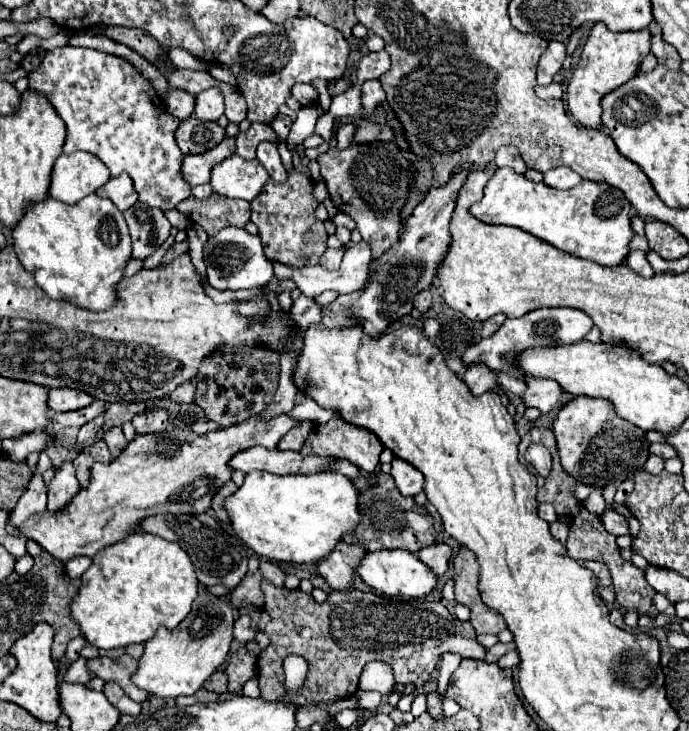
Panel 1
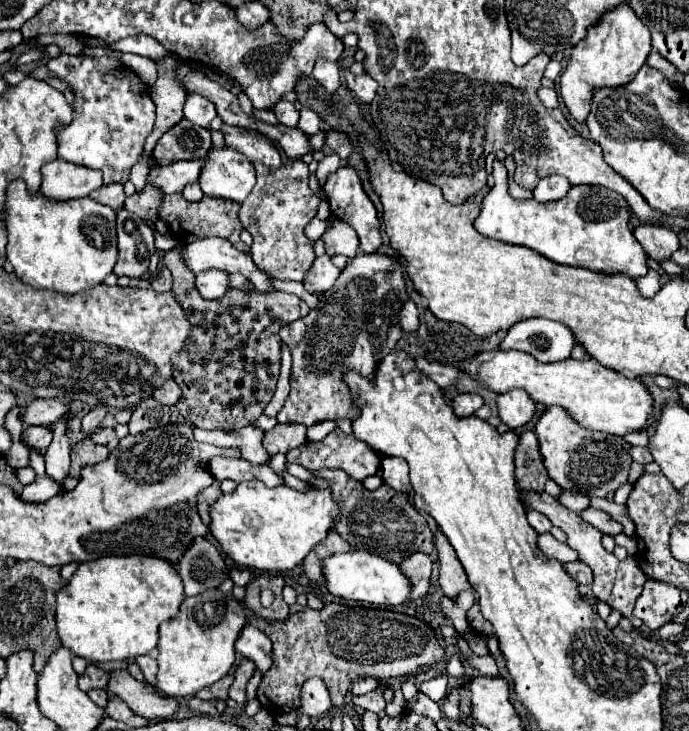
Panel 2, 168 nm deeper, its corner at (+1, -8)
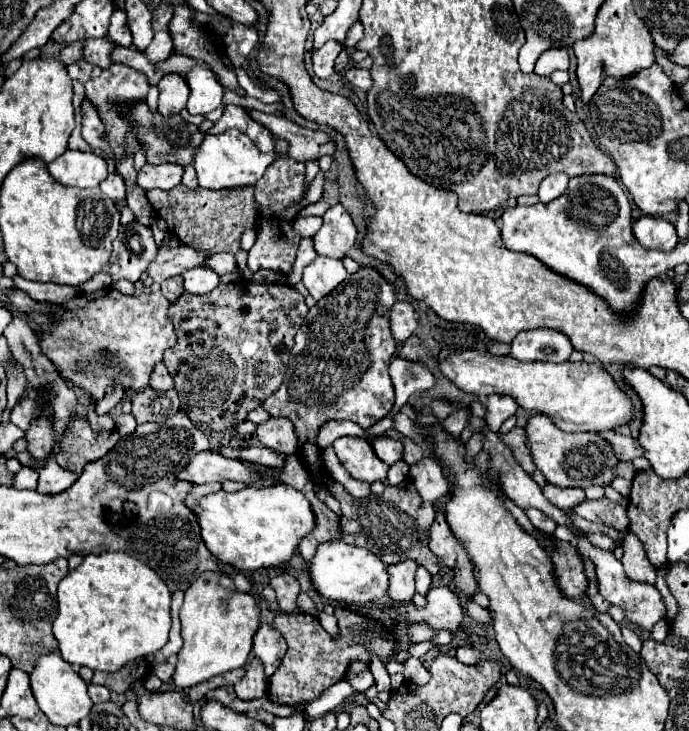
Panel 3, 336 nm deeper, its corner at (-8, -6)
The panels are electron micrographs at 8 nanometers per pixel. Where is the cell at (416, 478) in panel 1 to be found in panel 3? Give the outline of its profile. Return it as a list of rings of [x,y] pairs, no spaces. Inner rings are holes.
[[[378,436],[376,440],[372,440],[372,448],[376,456],[380,456],[390,466],[402,458],[402,450],[404,450],[402,442],[392,436]]]

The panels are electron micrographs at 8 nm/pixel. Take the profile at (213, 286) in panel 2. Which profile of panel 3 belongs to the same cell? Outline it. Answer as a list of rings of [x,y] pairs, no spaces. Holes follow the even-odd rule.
[[[196,268],[186,270],[182,274],[182,286],[190,294],[206,294],[208,290],[214,290],[220,284],[220,276],[208,268]]]

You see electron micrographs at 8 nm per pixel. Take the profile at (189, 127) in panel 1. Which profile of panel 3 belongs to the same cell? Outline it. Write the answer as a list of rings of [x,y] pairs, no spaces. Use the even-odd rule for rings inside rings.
[[[138,102],[132,108],[134,108],[132,122],[136,122],[136,140],[142,146],[142,150],[146,152],[146,162],[150,162],[150,164],[172,162],[172,164],[180,164],[180,166],[192,164],[194,150],[204,140],[204,134],[198,130],[196,124],[186,122],[182,116],[164,118],[160,112],[150,112],[146,102]]]

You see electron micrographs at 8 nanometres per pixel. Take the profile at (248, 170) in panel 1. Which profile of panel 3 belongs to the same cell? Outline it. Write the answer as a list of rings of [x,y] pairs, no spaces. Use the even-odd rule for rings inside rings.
[[[226,130],[224,134],[208,134],[208,138],[204,138],[204,144],[196,148],[194,170],[202,188],[236,188],[256,184],[274,160],[276,154],[264,154],[256,150],[256,144],[246,134],[240,134],[240,130]]]

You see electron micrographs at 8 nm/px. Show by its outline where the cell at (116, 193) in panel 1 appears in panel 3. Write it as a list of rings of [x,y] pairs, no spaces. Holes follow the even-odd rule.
[[[110,174],[104,182],[100,182],[100,190],[112,198],[112,200],[120,200],[126,196],[126,188],[124,188],[124,180],[120,174]]]

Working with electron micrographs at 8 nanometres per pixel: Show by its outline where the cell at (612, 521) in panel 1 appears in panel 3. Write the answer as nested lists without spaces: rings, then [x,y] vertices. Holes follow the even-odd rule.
[[[600,498],[600,500],[584,500],[580,502],[576,508],[572,508],[578,516],[594,522],[594,524],[606,524],[618,530],[628,532],[628,514],[626,508],[610,502],[608,498]]]

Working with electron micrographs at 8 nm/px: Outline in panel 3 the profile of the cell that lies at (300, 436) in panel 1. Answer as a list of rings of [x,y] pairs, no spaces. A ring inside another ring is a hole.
[[[268,418],[266,422],[260,422],[256,426],[256,436],[266,448],[278,454],[290,456],[298,452],[298,440],[294,434],[294,426],[288,418]]]

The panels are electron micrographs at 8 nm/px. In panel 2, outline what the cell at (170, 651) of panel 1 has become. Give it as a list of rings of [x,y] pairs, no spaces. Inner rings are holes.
[[[209,590],[185,598],[175,620],[163,622],[157,644],[157,690],[171,698],[195,696],[201,688],[221,680],[235,662],[235,640],[245,626],[245,608],[239,600]]]

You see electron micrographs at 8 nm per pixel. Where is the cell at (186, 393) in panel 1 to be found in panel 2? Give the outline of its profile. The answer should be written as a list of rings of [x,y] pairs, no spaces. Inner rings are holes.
[[[167,380],[161,388],[157,388],[153,392],[153,396],[155,396],[155,400],[159,400],[165,406],[175,406],[181,396],[181,388],[179,388],[179,384],[175,384],[175,380]]]

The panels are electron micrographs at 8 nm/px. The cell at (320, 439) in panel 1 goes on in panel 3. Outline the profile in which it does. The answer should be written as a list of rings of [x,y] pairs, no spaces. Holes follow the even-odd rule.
[[[342,436],[334,440],[334,452],[342,466],[350,472],[352,478],[362,480],[362,482],[374,482],[386,480],[388,464],[384,464],[372,450],[370,442],[364,438],[352,438],[352,436]]]

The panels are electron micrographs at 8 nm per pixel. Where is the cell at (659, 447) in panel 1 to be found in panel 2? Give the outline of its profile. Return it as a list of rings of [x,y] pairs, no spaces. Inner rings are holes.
[[[633,446],[633,448],[631,448],[631,456],[633,456],[633,460],[639,462],[639,464],[649,464],[649,462],[653,462],[653,456],[651,456],[649,448]]]

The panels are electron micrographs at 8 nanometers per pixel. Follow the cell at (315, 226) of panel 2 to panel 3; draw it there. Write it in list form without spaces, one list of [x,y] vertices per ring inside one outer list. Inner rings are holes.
[[[298,216],[298,218],[294,220],[294,224],[292,224],[294,232],[300,234],[302,238],[314,236],[314,232],[316,232],[320,226],[322,226],[322,218],[320,218],[320,216],[306,216],[306,218]]]

